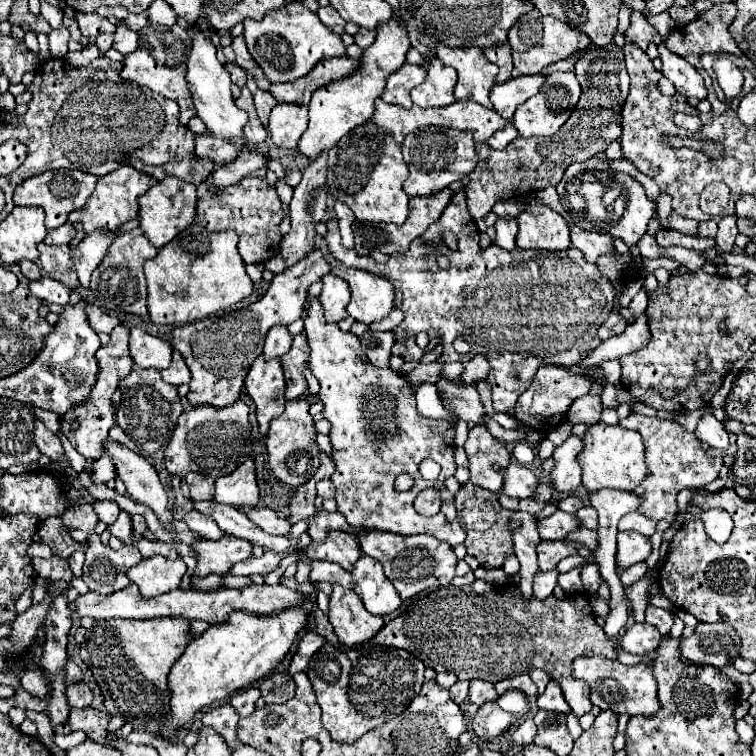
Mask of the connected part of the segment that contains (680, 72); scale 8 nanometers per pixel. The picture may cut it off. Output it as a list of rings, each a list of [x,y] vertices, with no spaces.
[[[664,43],[658,45],[658,51],[662,59],[662,75],[674,83],[676,91],[684,97],[706,99],[706,85],[696,67],[688,65],[682,57],[676,57]]]

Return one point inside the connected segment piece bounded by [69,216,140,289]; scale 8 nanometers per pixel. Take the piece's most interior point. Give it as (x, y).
(86, 255)

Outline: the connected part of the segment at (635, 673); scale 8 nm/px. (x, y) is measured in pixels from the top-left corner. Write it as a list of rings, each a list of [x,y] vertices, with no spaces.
[[[578,657],[572,663],[574,671],[572,675],[576,679],[584,679],[590,685],[590,701],[592,705],[600,707],[602,711],[610,709],[616,715],[628,713],[628,715],[654,715],[660,709],[658,697],[656,697],[656,679],[652,675],[650,665],[622,665],[618,661],[606,659],[606,657]]]

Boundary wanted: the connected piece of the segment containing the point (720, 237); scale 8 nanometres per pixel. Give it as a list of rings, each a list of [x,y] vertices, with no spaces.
[[[728,215],[724,219],[720,219],[718,223],[718,235],[716,235],[716,245],[720,253],[730,253],[734,249],[734,241],[738,235],[738,227],[736,227],[736,217]]]

